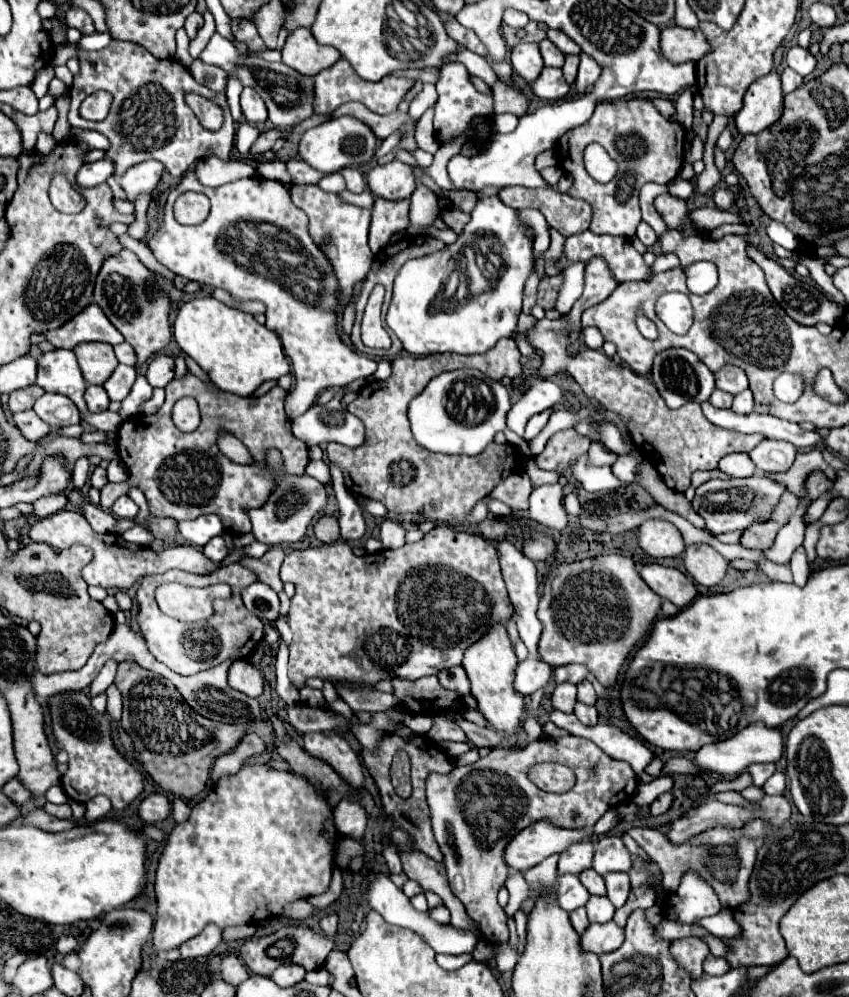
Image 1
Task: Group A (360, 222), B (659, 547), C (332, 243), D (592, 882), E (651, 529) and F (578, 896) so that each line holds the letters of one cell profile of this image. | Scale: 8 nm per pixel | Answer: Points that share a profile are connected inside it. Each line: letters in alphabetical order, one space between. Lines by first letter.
A C
B E
D
F

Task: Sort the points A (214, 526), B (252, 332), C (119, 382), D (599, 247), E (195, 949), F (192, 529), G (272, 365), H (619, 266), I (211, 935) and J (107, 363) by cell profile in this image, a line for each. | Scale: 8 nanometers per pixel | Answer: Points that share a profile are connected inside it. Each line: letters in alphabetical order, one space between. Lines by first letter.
A F
B G
C
D H
E I
J

